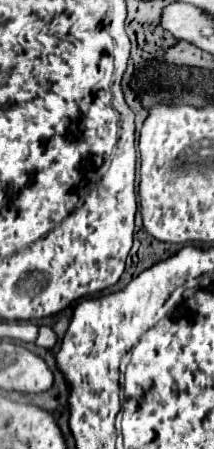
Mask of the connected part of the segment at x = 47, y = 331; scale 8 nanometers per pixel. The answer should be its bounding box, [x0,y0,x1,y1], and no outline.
[36,326,58,348]

